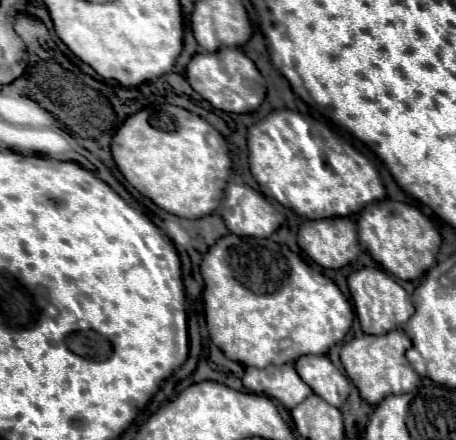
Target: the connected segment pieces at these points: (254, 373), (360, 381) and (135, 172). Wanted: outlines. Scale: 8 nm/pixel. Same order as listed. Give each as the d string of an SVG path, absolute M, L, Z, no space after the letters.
M285 363L279 367L269 365L265 369L247 367L243 385L257 395L267 395L281 401L287 409L293 409L313 393L309 385L301 381L297 371L293 369L293 363Z
M393 329L385 335L363 335L363 337L357 337L343 345L341 363L343 363L349 379L359 389L359 395L367 403L377 405L387 395L407 393L407 391L417 389L419 375L405 357L405 351L409 347L411 347L411 341L401 329Z
M163 105L161 109L149 107L149 109L141 109L141 113L133 113L133 117L127 117L125 125L121 125L121 129L115 133L111 141L111 155L123 177L141 195L149 197L157 207L187 219L211 215L219 207L231 169L229 149L223 135L217 129L213 129L205 119L177 105Z

